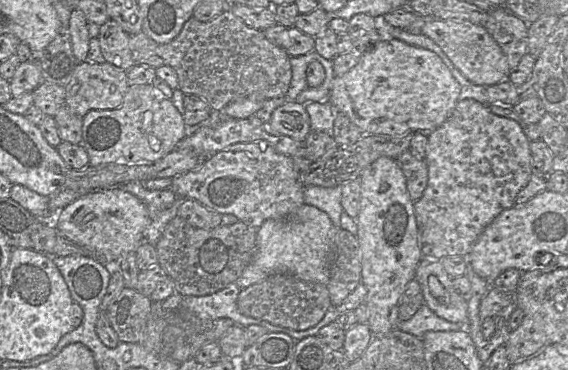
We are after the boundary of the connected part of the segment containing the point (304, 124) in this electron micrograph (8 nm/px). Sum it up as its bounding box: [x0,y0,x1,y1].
[269,100,311,143]

